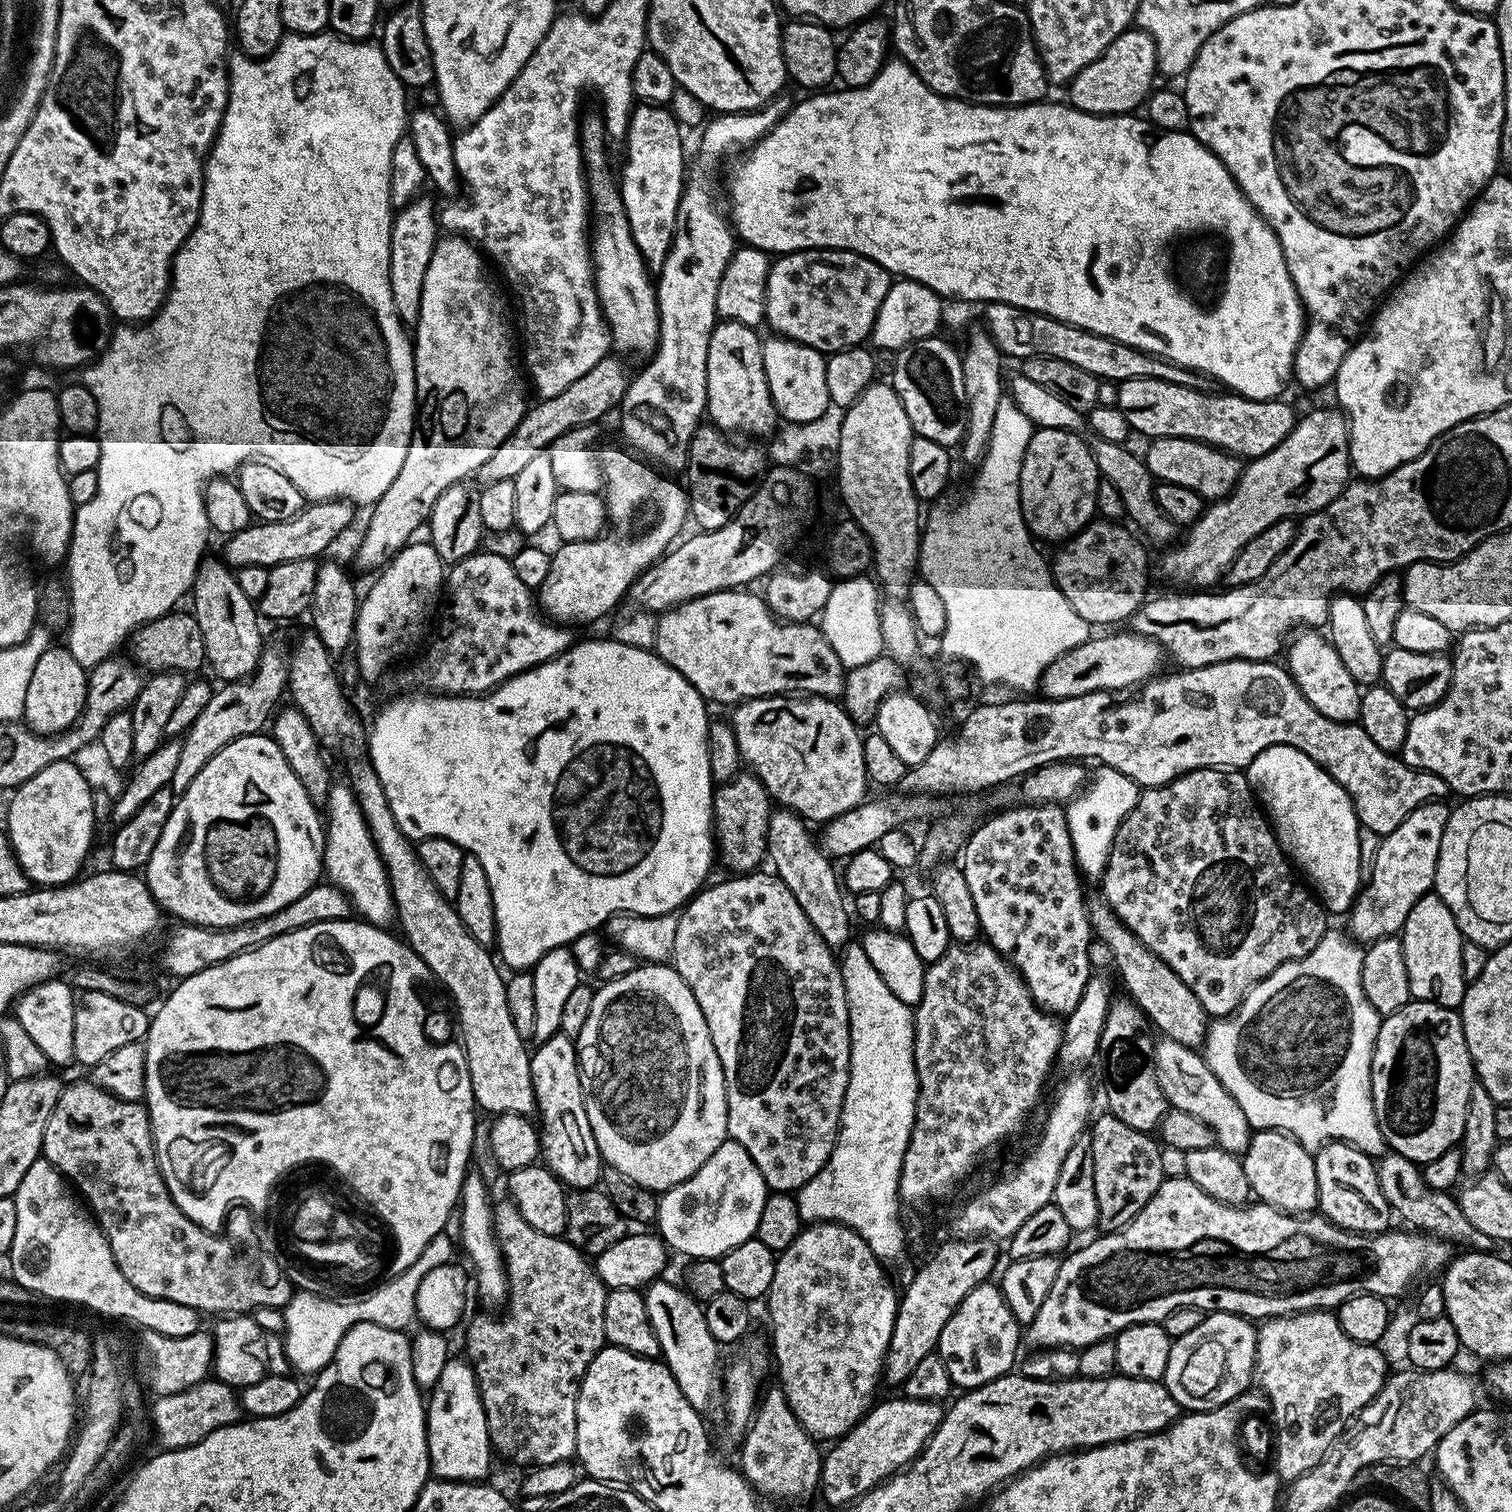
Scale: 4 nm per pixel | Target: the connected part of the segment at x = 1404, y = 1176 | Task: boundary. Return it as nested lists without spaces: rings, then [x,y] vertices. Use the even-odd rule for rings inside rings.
[[[1389,1151],[1379,1157],[1376,1173],[1386,1202],[1399,1219],[1401,1216],[1409,1224],[1409,1226],[1407,1225],[1409,1229],[1419,1230],[1421,1233],[1437,1237],[1441,1241],[1451,1242],[1453,1245],[1455,1245],[1454,1243],[1464,1244],[1460,1246],[1467,1246],[1478,1252],[1493,1251],[1493,1240],[1486,1234],[1482,1234],[1482,1230],[1474,1230],[1474,1226],[1470,1226],[1470,1218],[1466,1218],[1466,1214],[1462,1214],[1457,1197],[1431,1188],[1424,1180],[1423,1171],[1413,1160],[1408,1160],[1397,1152]]]

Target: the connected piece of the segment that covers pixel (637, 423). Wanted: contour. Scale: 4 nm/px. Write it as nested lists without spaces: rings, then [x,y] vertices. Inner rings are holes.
[[[781,94],[755,112],[713,115],[702,128],[700,161],[693,172],[691,169],[687,173],[684,193],[680,195],[672,249],[655,281],[660,342],[652,362],[629,379],[624,399],[618,405],[620,432],[628,439],[627,447],[637,448],[641,457],[649,456],[644,458],[653,465],[669,468],[664,469],[669,473],[687,469],[688,448],[708,410],[706,353],[710,351],[710,334],[718,323],[718,282],[722,282],[722,270],[726,270],[738,247],[729,217],[722,208],[720,213],[716,205],[716,171],[723,156],[755,144],[788,115],[790,100],[786,97]]]

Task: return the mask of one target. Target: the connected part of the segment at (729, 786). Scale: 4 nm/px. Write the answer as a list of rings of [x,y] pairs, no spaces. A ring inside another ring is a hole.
[[[741,771],[740,775],[725,784],[719,785],[712,793],[712,826],[714,829],[714,848],[718,853],[718,860],[729,868],[732,874],[747,874],[757,871],[760,863],[765,863],[768,855],[768,827],[774,811],[774,801],[768,795],[764,783],[752,775],[751,771]]]

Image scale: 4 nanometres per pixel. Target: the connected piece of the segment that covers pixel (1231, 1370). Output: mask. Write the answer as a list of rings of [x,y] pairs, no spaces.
[[[1214,1312],[1205,1315],[1204,1321],[1190,1334],[1182,1334],[1172,1341],[1170,1362],[1166,1362],[1166,1374],[1163,1384],[1188,1412],[1205,1412],[1214,1410],[1244,1392],[1249,1391],[1256,1371],[1256,1328],[1245,1317],[1235,1316],[1229,1312]]]

